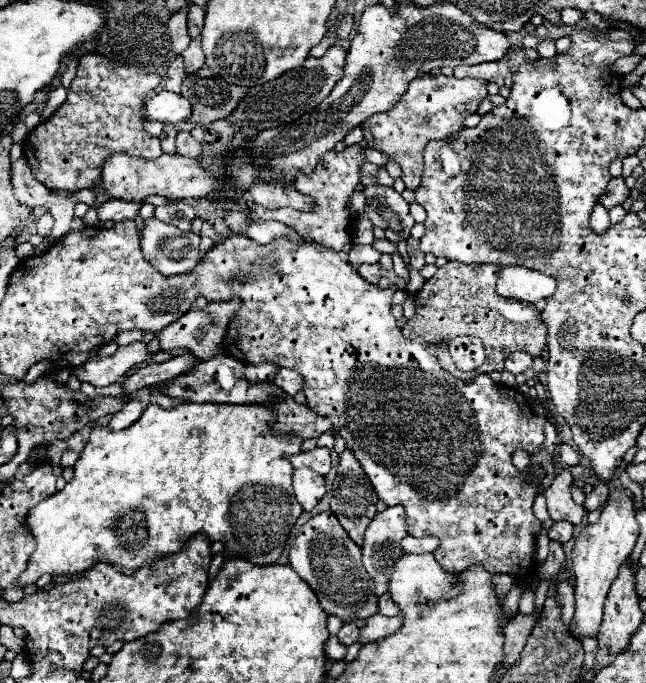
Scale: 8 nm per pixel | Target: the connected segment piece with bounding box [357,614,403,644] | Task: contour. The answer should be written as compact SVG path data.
M379 614L371 616L371 620L367 620L367 624L361 628L361 634L357 638L357 642L367 644L367 642L375 642L381 640L389 634L393 634L395 630L401 628L401 614L395 618L379 618Z

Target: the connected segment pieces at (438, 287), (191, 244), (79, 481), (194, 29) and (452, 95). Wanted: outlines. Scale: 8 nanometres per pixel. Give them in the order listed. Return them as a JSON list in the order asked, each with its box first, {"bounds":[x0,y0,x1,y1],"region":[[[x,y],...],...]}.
[{"bounds":[403,262,547,380],"region":[[[447,262],[441,266],[431,280],[423,284],[423,288],[415,294],[415,314],[407,324],[403,326],[403,336],[405,338],[425,338],[429,344],[439,344],[439,342],[449,342],[457,336],[477,336],[481,338],[485,350],[487,350],[487,360],[483,362],[481,368],[473,372],[463,372],[455,368],[455,364],[450,359],[450,354],[440,353],[438,357],[442,368],[449,374],[453,374],[459,380],[471,380],[477,374],[489,374],[493,370],[503,372],[503,362],[505,358],[515,352],[527,352],[533,358],[541,356],[545,340],[547,340],[547,326],[539,320],[539,310],[535,306],[519,304],[517,300],[503,300],[495,292],[495,282],[499,276],[499,266],[495,264],[461,264],[461,262]]]},{"bounds":[141,216,199,274],"region":[[[153,216],[145,220],[141,232],[141,252],[161,274],[183,274],[199,262],[199,236],[171,228]]]},{"bounds":[19,402,303,584],"region":[[[183,402],[171,410],[149,404],[135,424],[119,432],[109,426],[95,426],[75,464],[75,478],[61,492],[35,506],[27,516],[27,528],[37,540],[37,550],[19,584],[35,584],[43,574],[85,572],[101,560],[131,574],[145,562],[179,552],[195,534],[205,534],[211,542],[223,542],[227,550],[237,552],[249,562],[263,566],[275,564],[303,512],[291,486],[293,466],[283,456],[297,454],[303,440],[297,436],[277,438],[271,432],[275,416],[271,408],[257,404]]]},{"bounds":[189,4,205,38],"region":[[[189,4],[189,34],[191,34],[191,38],[197,38],[201,34],[203,20],[205,20],[205,10],[201,6]]]},{"bounds":[363,74,487,190],"region":[[[423,74],[411,80],[409,90],[395,108],[375,114],[363,122],[373,136],[373,148],[389,154],[403,168],[403,182],[409,190],[419,188],[423,172],[423,150],[431,140],[443,140],[463,128],[463,120],[475,114],[481,100],[487,96],[487,80],[481,78],[455,78],[455,76],[433,76]]]}]

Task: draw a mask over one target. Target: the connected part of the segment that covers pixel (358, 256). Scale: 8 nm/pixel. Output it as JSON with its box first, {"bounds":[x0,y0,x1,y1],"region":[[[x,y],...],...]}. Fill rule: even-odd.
{"bounds":[349,244,381,266],"region":[[[353,244],[353,248],[349,250],[349,262],[353,266],[359,266],[359,264],[374,264],[380,259],[381,252],[377,252],[373,246],[359,246],[359,244]]]}

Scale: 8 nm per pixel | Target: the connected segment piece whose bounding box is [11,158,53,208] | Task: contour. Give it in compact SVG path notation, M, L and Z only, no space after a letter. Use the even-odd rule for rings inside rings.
M19 158L17 162L13 162L11 184L13 184L13 192L21 204L27 204L29 208L35 208L35 206L47 208L47 204L51 204L53 194L45 188L45 184L35 180L25 158Z

